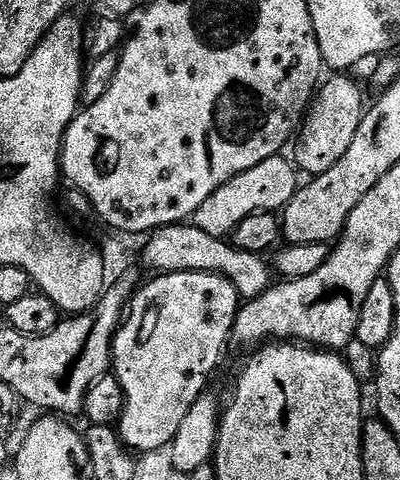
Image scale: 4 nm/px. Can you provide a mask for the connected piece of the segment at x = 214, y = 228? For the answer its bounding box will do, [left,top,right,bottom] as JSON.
[193,156,300,239]

